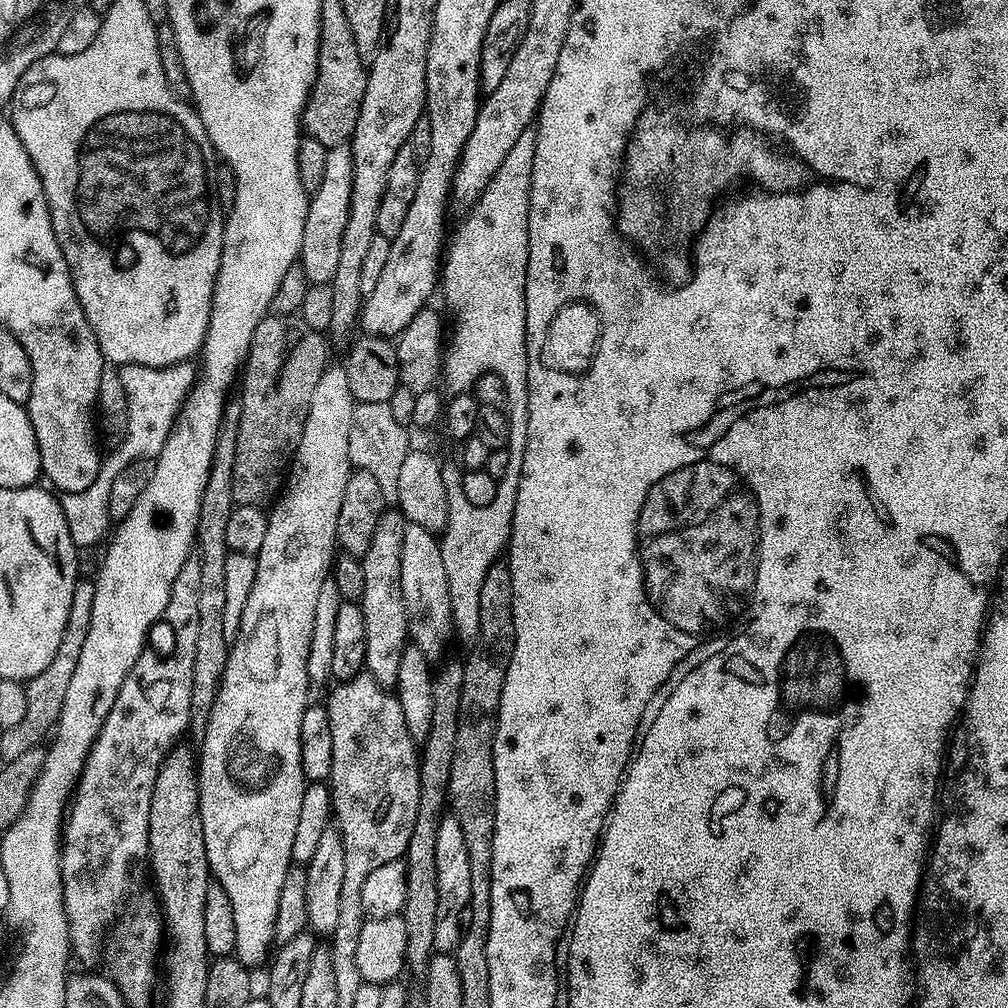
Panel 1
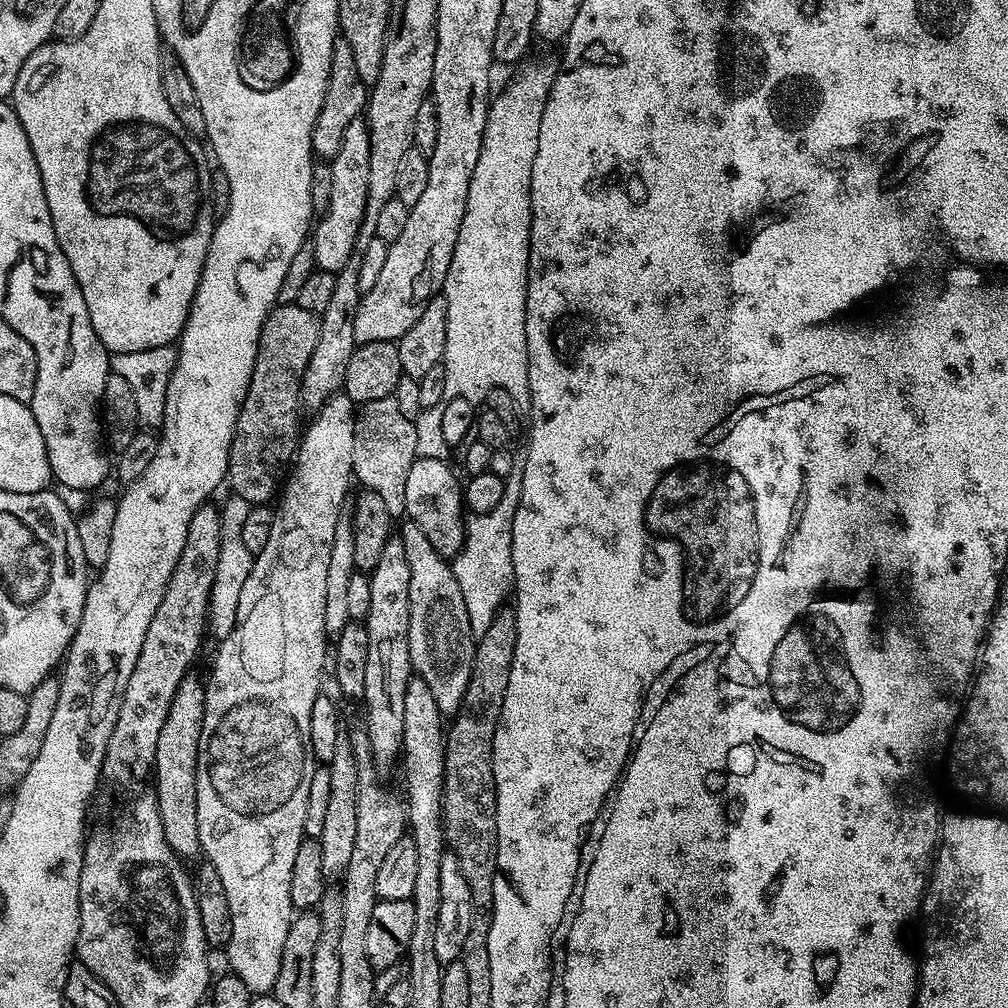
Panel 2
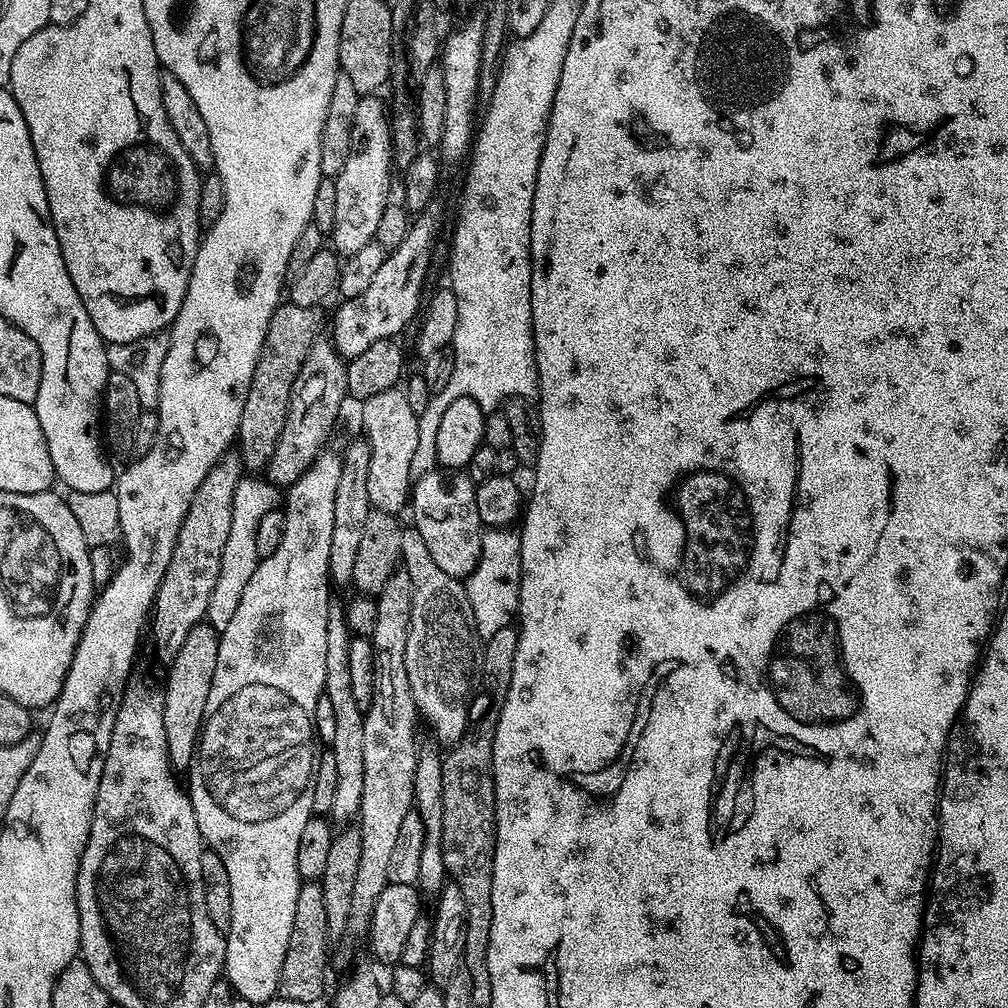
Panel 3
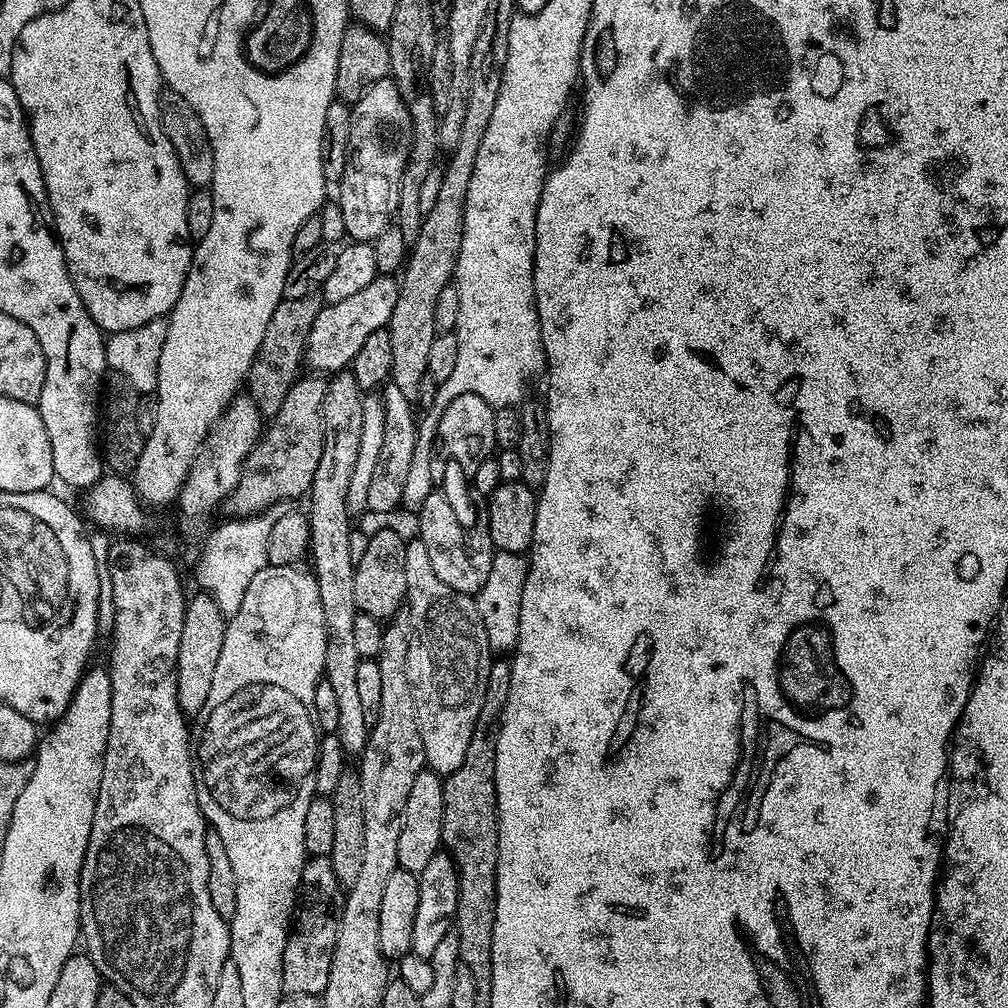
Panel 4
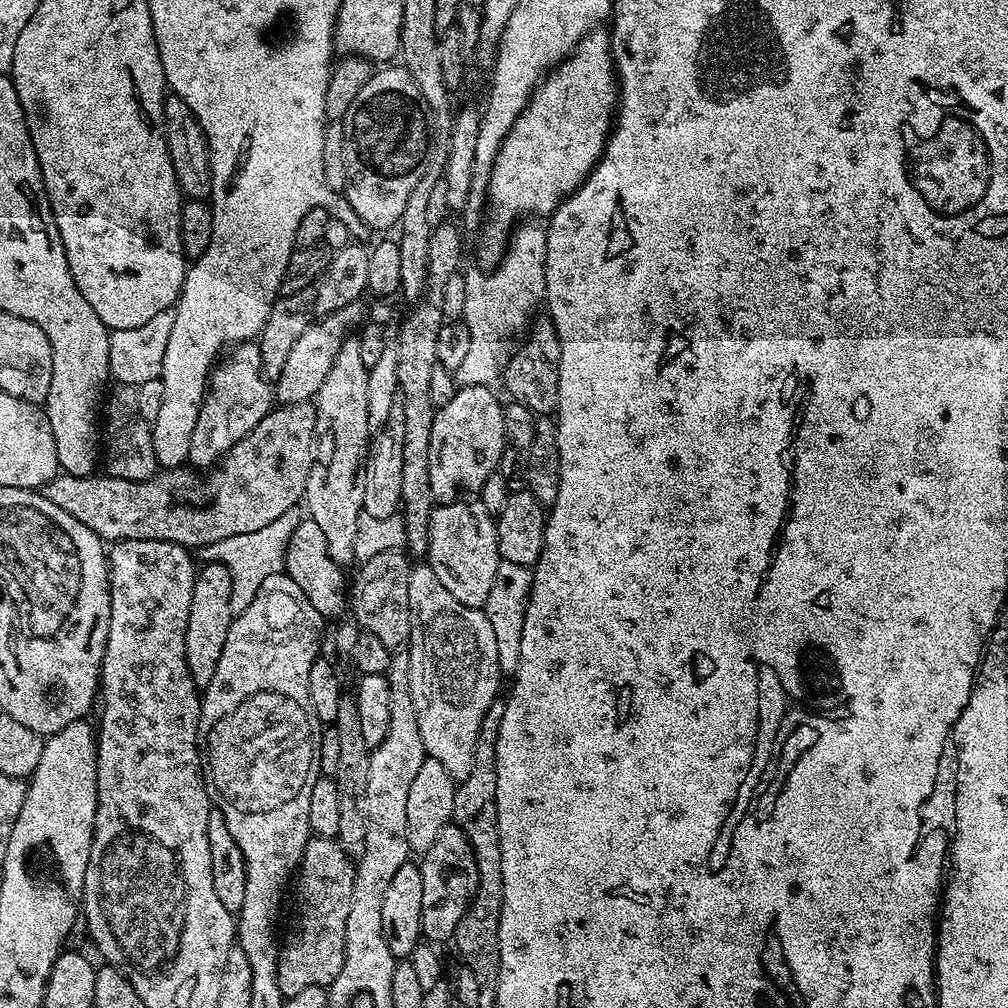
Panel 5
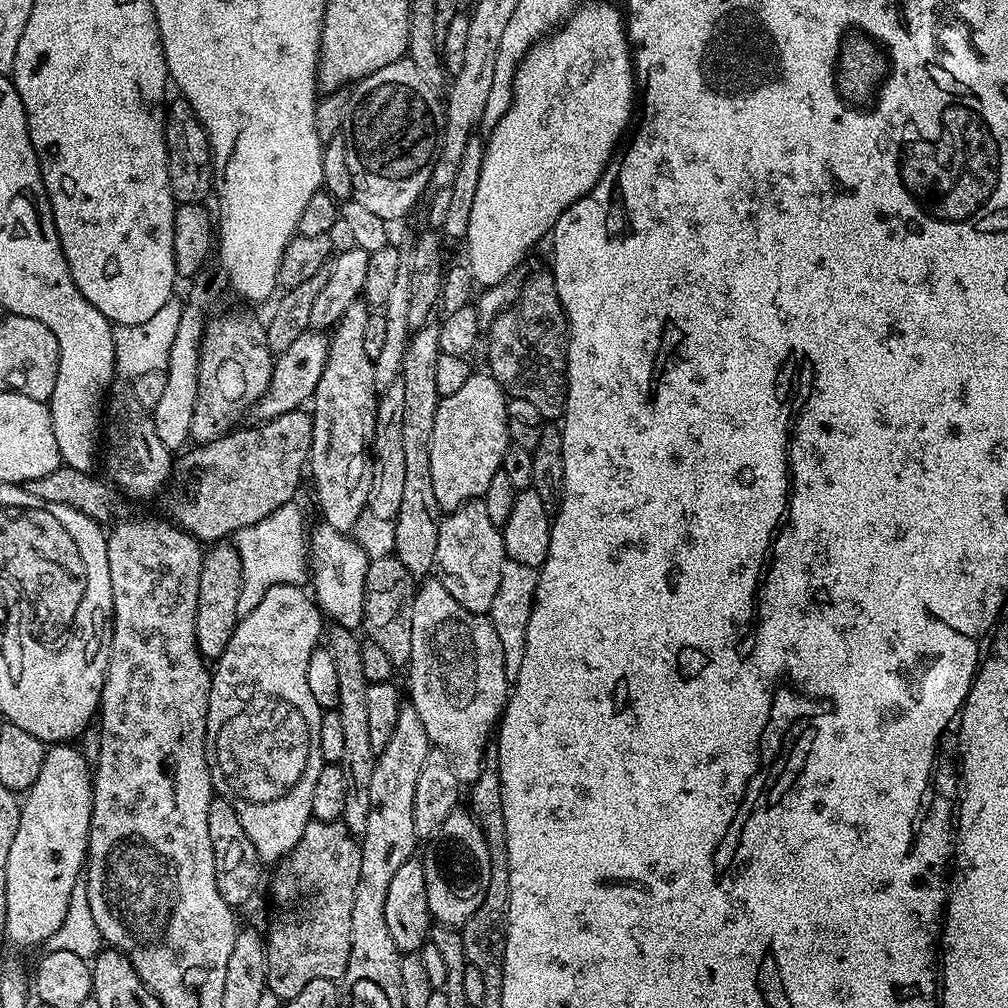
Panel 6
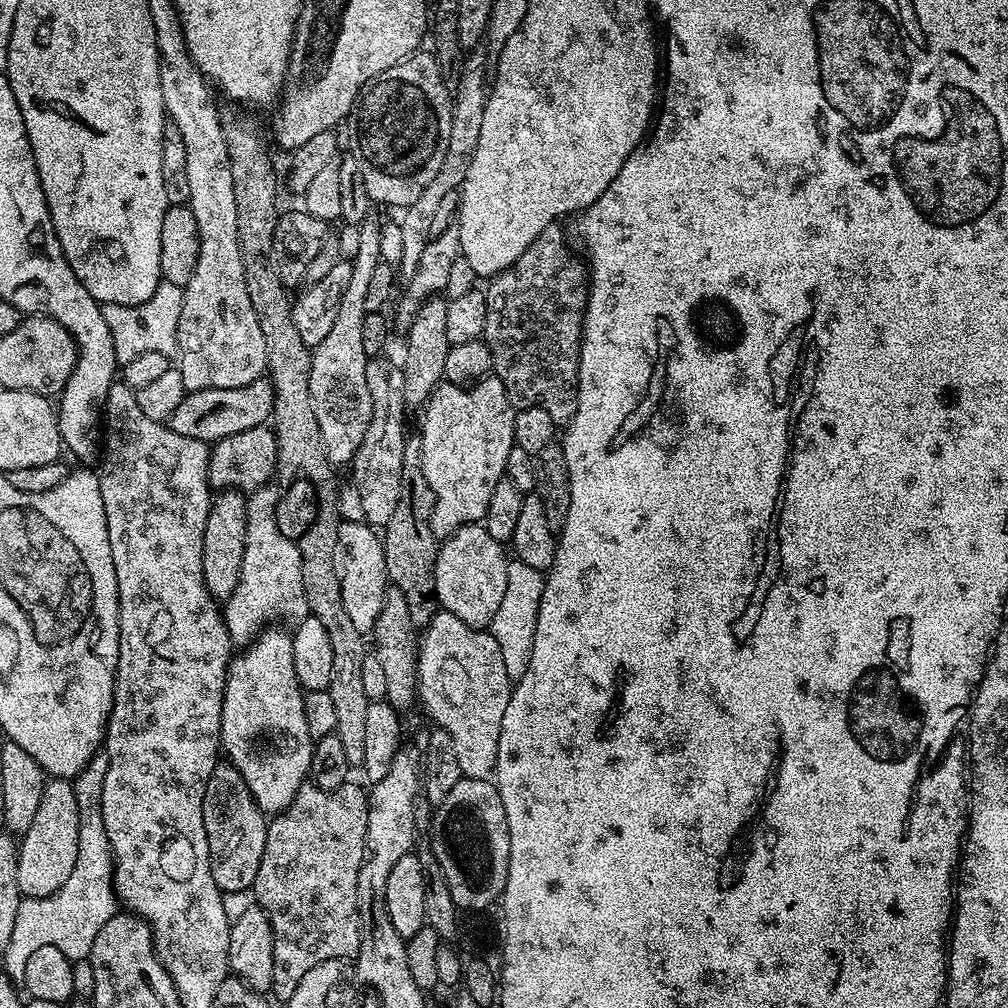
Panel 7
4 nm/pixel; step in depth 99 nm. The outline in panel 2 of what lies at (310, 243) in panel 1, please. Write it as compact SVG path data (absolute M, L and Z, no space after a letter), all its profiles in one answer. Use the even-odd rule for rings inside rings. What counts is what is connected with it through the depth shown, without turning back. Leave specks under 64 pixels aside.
M361 118L346 126L342 146L330 163L330 204L315 221L310 243L314 246L317 269L335 274L344 269L346 262L350 262L356 252L356 239L366 214L366 194L370 182L370 134L367 119Z

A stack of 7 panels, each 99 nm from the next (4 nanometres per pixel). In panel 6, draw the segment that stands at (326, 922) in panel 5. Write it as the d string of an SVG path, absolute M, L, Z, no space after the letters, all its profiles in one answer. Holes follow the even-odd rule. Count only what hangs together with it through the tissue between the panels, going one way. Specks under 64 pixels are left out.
M313 818L309 820L300 840L288 849L283 859L285 860L277 866L276 873L272 876L272 904L276 907L276 913L273 914L272 921L268 924L268 936L266 932L266 988L267 991L273 992L281 1002L287 1002L298 998L298 994L302 994L302 990L306 990L310 982L318 978L339 981L348 970L352 949L350 946L350 910L354 910L354 890L358 886L360 873L360 845L343 823Z

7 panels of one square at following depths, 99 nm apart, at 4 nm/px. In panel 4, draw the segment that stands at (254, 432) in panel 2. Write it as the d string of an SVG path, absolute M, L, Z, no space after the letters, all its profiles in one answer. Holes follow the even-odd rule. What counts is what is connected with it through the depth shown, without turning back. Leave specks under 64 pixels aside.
M316 294L293 300L283 299L270 317L266 334L262 334L262 346L258 346L258 354L254 354L246 381L247 391L260 407L261 416L271 418L282 410L286 394L290 394L293 384L301 375L300 364L302 368L306 360L304 351L310 338L310 326L314 326L314 318L318 318L321 307L321 297Z

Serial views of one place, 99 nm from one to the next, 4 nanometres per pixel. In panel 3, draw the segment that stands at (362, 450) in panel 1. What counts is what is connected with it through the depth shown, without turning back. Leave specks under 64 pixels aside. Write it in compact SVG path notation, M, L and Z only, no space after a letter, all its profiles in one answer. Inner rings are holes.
M399 387L374 394L374 398L363 401L359 408L360 420L368 431L366 439L370 450L370 472L366 474L366 491L370 493L370 502L377 512L400 514L410 504L414 483L412 463L420 448L421 417L410 410L410 402L406 402L406 394Z

